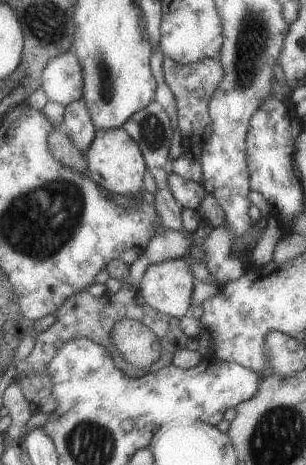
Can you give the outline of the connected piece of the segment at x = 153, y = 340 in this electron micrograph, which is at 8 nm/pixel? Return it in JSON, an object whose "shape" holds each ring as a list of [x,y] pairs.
{"shape":[[[123,318],[112,326],[112,344],[120,356],[136,368],[147,368],[160,356],[158,338],[136,320]]]}

